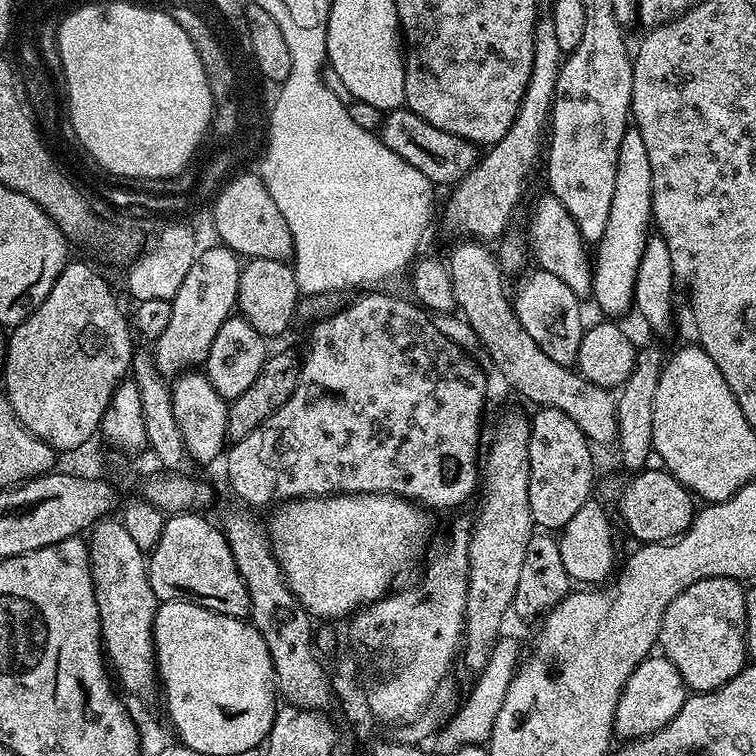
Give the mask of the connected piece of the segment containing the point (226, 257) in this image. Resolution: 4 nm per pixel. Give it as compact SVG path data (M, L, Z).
M221 243L196 254L194 266L190 266L182 286L178 286L178 294L171 300L170 323L154 341L156 365L164 377L175 378L207 360L210 342L214 342L222 322L226 322L236 308L241 267L241 257Z

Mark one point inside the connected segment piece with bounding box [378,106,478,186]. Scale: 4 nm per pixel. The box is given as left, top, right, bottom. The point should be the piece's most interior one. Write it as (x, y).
(444, 158)

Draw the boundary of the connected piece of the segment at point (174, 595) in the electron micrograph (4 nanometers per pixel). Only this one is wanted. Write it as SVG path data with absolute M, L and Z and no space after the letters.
M178 512L169 515L164 521L161 538L147 557L150 586L154 586L157 601L185 600L214 610L218 614L247 617L252 611L250 594L246 590L246 582L238 574L238 566L234 562L234 554L230 550L228 539L217 525L215 528L210 521L196 518L198 518L196 512Z

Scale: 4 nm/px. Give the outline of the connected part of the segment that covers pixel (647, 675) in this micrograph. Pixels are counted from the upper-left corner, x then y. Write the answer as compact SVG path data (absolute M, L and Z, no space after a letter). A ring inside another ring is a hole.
M663 654L649 656L638 665L634 674L630 674L620 695L616 707L615 735L624 736L620 738L631 742L662 730L674 718L674 714L682 710L689 695L689 689L685 688L682 674L678 674L674 662L667 660Z

